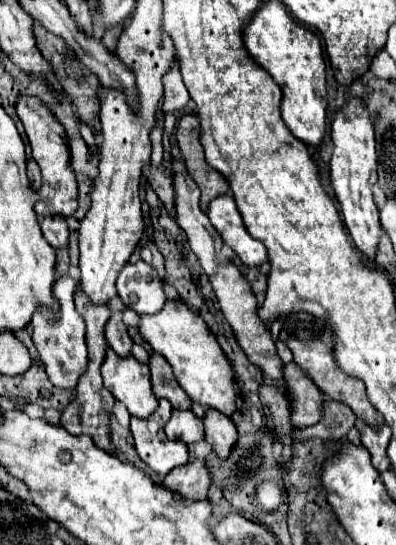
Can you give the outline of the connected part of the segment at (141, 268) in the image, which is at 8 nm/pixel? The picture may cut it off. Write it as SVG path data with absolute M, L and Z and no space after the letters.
M144 261L128 263L118 275L116 289L124 305L140 315L154 315L166 303L160 275Z

